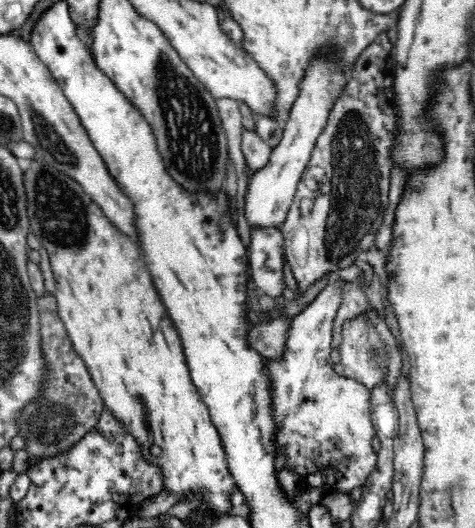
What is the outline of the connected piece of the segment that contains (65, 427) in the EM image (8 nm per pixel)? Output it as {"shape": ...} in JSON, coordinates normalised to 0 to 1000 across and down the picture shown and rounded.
{"shape":[[[114,557],[80,563],[88,678],[97,686],[82,752],[44,771],[36,782],[38,824],[53,837],[59,881],[78,881],[95,867],[141,858],[175,828],[204,813],[219,767],[183,695],[156,665],[143,631],[122,597]]]}

